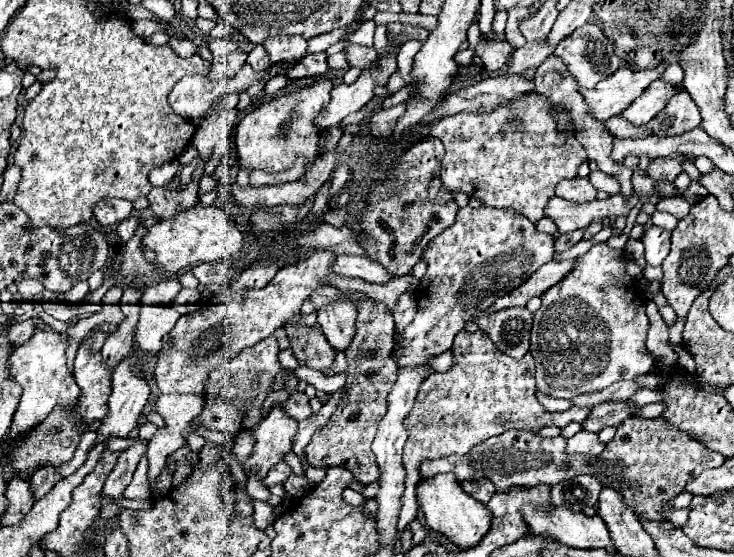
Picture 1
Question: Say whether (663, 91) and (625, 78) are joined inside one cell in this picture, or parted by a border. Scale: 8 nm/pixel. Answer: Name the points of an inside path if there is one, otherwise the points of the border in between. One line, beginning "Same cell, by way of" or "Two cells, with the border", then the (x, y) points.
Two cells, with the border (622, 115), (622, 112), (638, 96), (641, 96), (642, 92), (654, 80), (660, 79)

